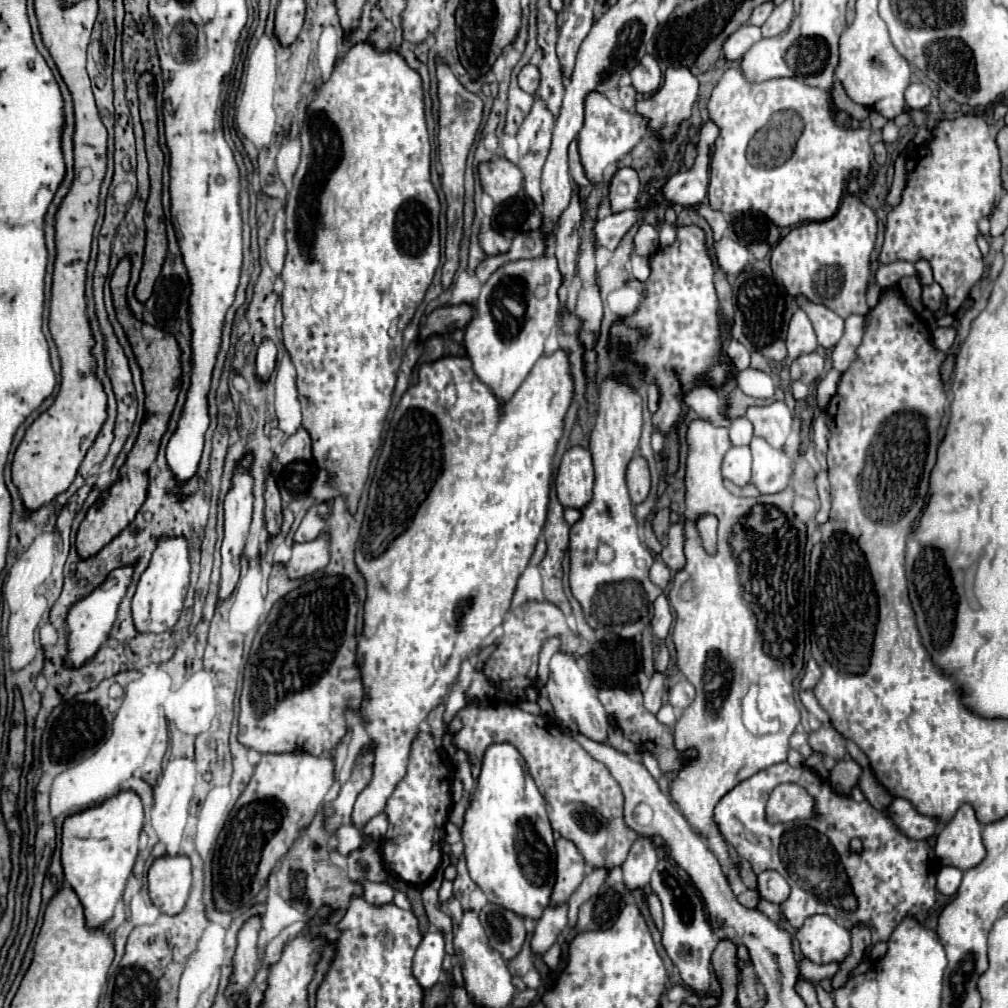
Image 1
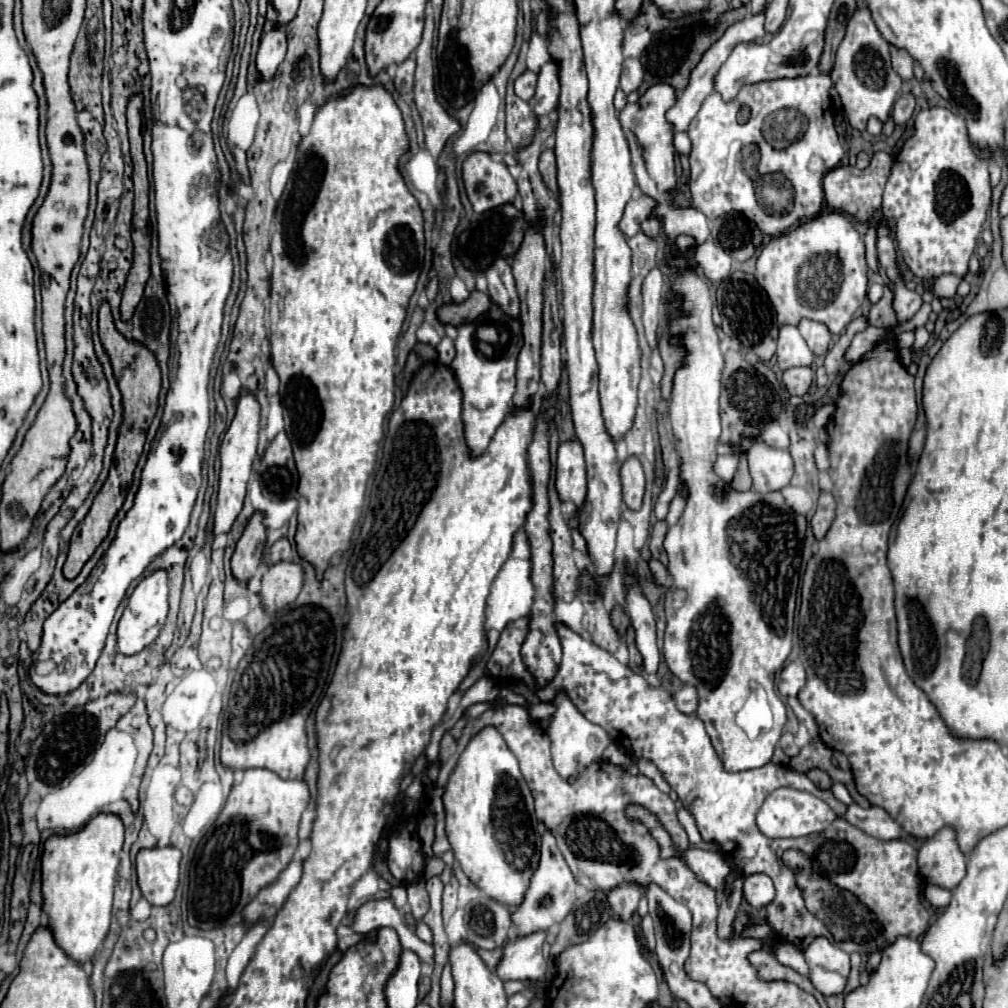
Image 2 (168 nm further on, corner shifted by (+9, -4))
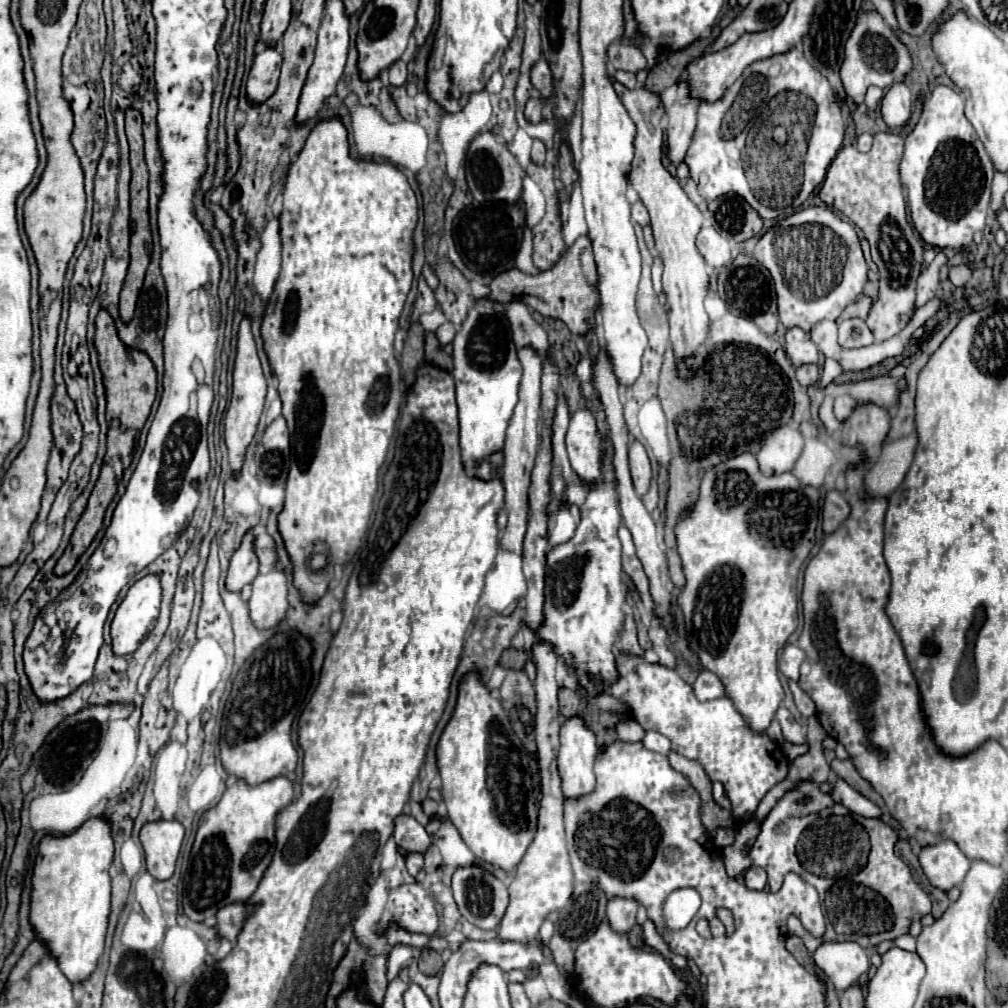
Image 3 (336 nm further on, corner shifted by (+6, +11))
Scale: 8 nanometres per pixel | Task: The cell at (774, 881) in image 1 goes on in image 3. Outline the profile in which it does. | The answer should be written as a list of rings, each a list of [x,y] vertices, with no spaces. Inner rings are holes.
[[[750,866],[744,872],[744,882],[750,890],[764,890],[766,886],[766,872],[760,866]]]

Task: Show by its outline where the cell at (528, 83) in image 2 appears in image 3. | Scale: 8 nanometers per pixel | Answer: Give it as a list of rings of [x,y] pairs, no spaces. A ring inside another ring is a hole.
[[[544,58],[538,64],[534,64],[534,68],[532,68],[532,84],[546,98],[550,98],[554,94],[554,78],[552,78],[552,72],[550,72],[548,62]]]

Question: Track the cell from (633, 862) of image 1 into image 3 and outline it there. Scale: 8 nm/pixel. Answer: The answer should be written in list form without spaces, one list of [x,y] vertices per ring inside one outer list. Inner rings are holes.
[[[612,898],[606,906],[606,918],[614,932],[628,934],[632,926],[636,924],[636,900],[624,900],[624,898]]]

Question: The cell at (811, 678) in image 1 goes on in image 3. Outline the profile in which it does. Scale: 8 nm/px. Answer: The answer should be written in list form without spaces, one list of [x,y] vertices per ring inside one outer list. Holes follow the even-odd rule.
[[[786,644],[778,662],[778,670],[790,680],[798,680],[798,670],[804,658],[806,658],[804,650],[800,650],[796,644]]]

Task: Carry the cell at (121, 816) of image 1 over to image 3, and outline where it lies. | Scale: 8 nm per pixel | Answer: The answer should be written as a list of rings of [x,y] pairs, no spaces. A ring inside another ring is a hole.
[[[100,818],[84,822],[76,832],[68,836],[44,836],[34,862],[32,874],[32,894],[30,894],[30,924],[36,938],[48,948],[48,952],[58,960],[62,974],[72,982],[80,984],[90,978],[96,970],[98,958],[104,950],[104,936],[108,928],[110,914],[110,876],[108,868],[114,856],[114,842],[108,824]]]

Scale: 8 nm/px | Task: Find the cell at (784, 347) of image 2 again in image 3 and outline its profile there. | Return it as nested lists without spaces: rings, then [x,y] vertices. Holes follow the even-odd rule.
[[[792,328],[786,334],[786,354],[792,360],[796,368],[804,364],[816,364],[818,362],[818,348],[812,342],[810,334],[806,334],[800,328]]]

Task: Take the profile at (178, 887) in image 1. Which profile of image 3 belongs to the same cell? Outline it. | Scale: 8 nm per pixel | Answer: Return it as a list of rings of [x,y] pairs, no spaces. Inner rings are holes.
[[[178,820],[148,822],[140,830],[140,842],[146,854],[146,868],[156,880],[168,880],[174,872],[184,826]]]

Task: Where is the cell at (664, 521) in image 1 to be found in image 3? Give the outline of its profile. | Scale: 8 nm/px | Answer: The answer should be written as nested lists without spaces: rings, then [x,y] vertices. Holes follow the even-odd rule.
[[[738,342],[716,344],[714,350],[708,352],[708,356],[700,352],[692,356],[686,364],[694,372],[690,380],[682,380],[678,376],[676,356],[672,348],[668,348],[658,384],[658,398],[662,402],[662,410],[668,420],[668,436],[672,450],[672,462],[668,466],[670,490],[666,500],[664,544],[670,580],[674,582],[676,588],[684,588],[686,580],[676,550],[674,528],[680,516],[698,502],[702,470],[726,462],[738,452],[758,454],[764,438],[776,428],[790,422],[794,408],[790,380],[786,378],[782,368],[758,346]],[[674,440],[680,446],[680,454],[674,454]]]

